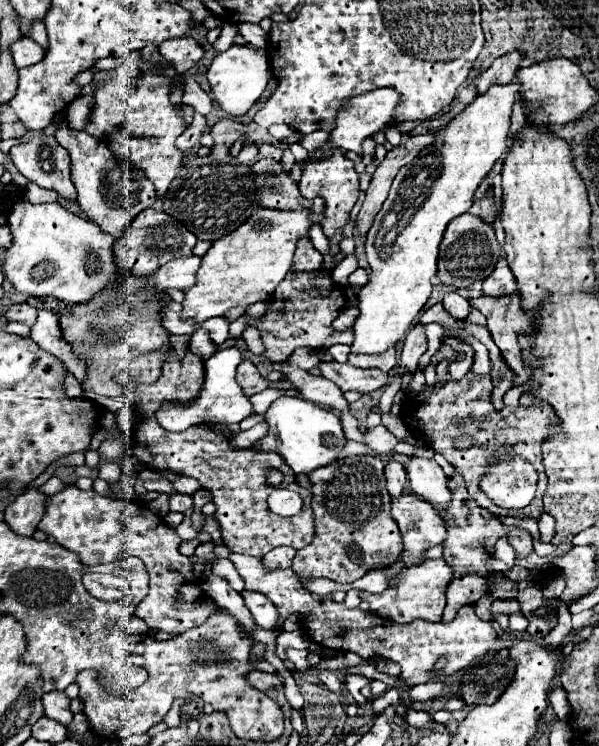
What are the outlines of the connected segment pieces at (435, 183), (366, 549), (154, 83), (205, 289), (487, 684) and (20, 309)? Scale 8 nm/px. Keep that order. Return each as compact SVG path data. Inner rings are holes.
M516 82L508 86L490 86L484 96L476 96L476 100L468 104L462 114L458 114L444 130L436 132L436 144L424 148L410 164L400 168L398 176L392 182L390 194L366 238L370 282L358 292L360 316L354 322L354 354L386 352L390 346L398 344L404 338L404 334L412 326L412 320L424 308L426 300L432 294L432 276L436 276L438 246L442 242L446 226L452 218L470 210L476 188L506 150L506 134L510 128L512 104L518 96L518 90L520 88L516 86Z
M362 454L336 460L310 474L312 510L314 510L314 540L296 552L292 570L304 578L328 578L338 584L352 584L366 572L390 566L402 552L402 536L396 520L390 516L392 498L386 490L384 464L378 456Z
M148 70L140 78L138 86L126 96L122 96L122 84L118 82L116 72L96 72L94 82L100 84L100 90L94 94L96 102L90 112L86 132L106 144L110 138L110 150L118 158L126 158L140 166L146 178L154 182L158 196L164 196L178 174L180 164L186 160L186 156L174 146L176 138L184 132L184 118L178 116L176 106L170 104L170 86L174 78L164 78L158 72Z
M256 210L256 214L252 214L244 226L240 226L240 230L216 240L202 256L196 284L182 290L184 300L180 318L202 324L208 318L222 316L234 306L250 306L272 296L274 288L284 280L288 268L292 266L298 238L308 234L310 226L312 222L308 210Z
M500 654L482 656L462 670L456 696L462 698L466 706L494 704L514 680L514 672L516 662L512 662L512 658L502 658Z
M12 304L8 310L6 310L6 320L16 320L16 322L22 322L22 324L28 324L28 326L34 326L36 322L36 308L32 308L30 304Z

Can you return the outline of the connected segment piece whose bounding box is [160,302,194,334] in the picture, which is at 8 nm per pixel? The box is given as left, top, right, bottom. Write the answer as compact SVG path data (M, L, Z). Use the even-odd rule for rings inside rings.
M178 302L166 304L160 310L160 320L162 320L162 326L170 334L192 334L194 332L192 322L180 322L180 318L178 318Z

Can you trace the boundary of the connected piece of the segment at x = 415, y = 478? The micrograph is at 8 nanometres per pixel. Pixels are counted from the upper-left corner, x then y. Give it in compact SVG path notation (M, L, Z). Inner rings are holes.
M410 458L406 462L410 488L432 506L446 504L452 498L452 492L446 488L446 474L436 460L428 458Z

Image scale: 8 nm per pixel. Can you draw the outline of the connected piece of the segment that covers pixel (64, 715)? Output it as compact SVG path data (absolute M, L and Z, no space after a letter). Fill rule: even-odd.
M48 692L42 696L42 704L46 710L46 716L68 726L72 722L72 712L70 712L70 698L64 692Z

